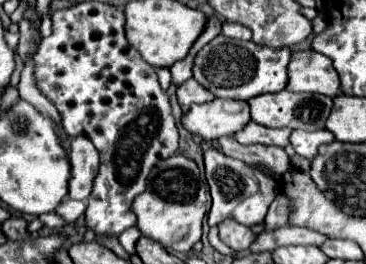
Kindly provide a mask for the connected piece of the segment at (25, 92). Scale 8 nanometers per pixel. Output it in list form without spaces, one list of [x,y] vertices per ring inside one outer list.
[[[29,60],[21,72],[21,82],[19,82],[19,94],[23,100],[31,102],[33,106],[37,106],[37,110],[41,110],[43,114],[49,114],[55,122],[57,122],[57,132],[63,140],[63,146],[69,148],[69,140],[67,140],[67,134],[63,134],[63,128],[61,128],[61,118],[59,118],[59,112],[55,110],[55,106],[39,92],[39,88],[35,86],[35,80],[33,80],[33,60]]]

